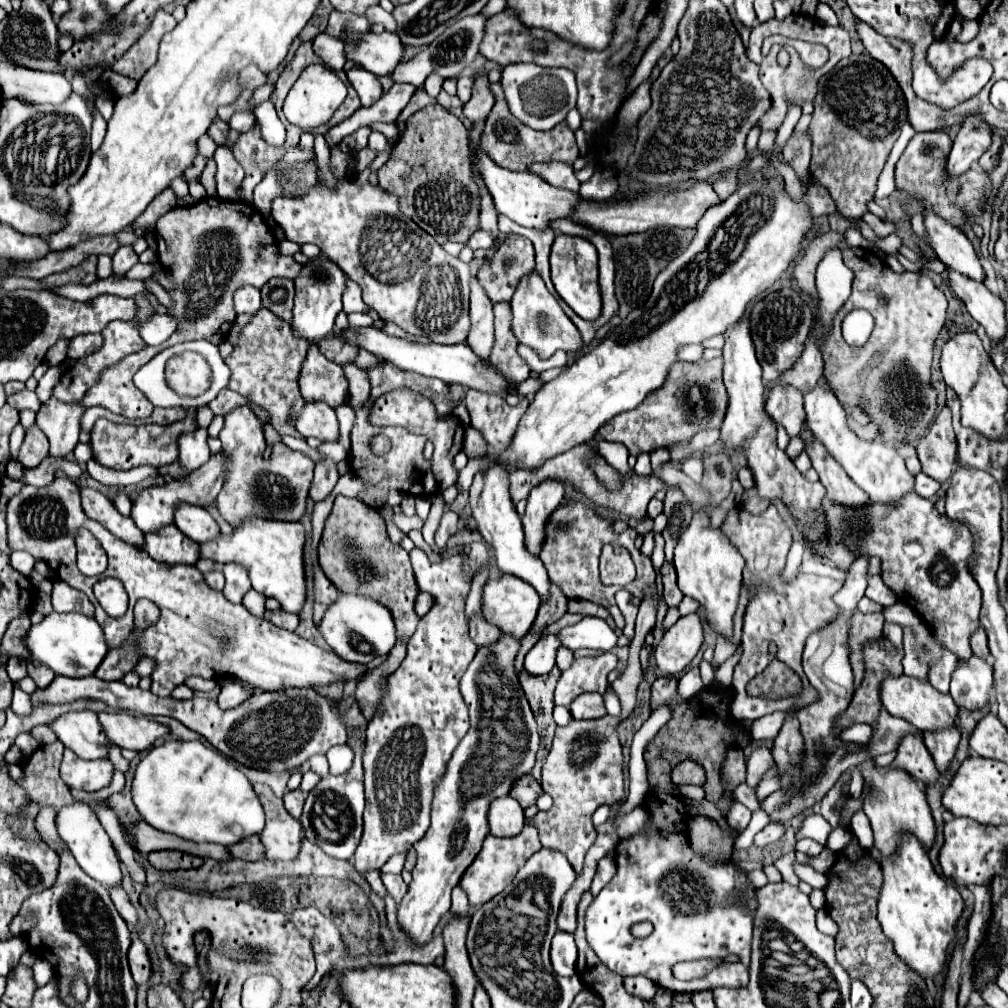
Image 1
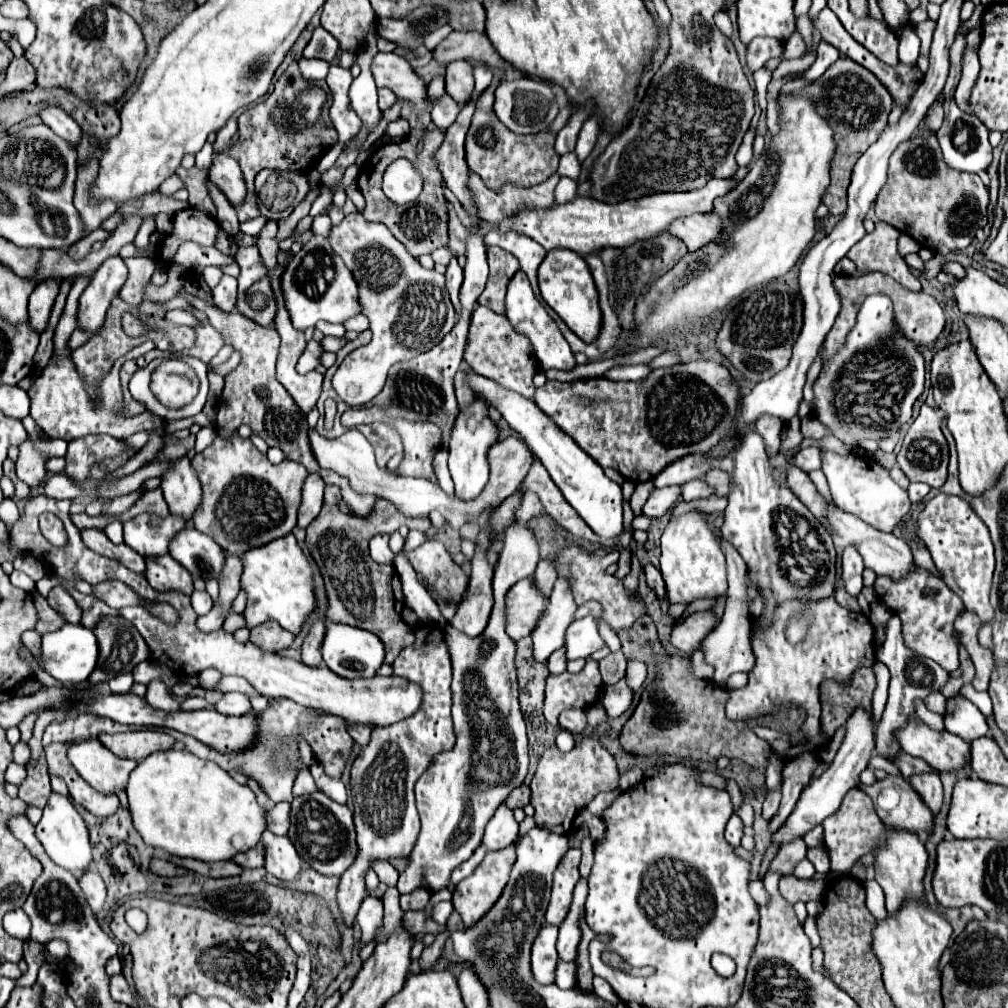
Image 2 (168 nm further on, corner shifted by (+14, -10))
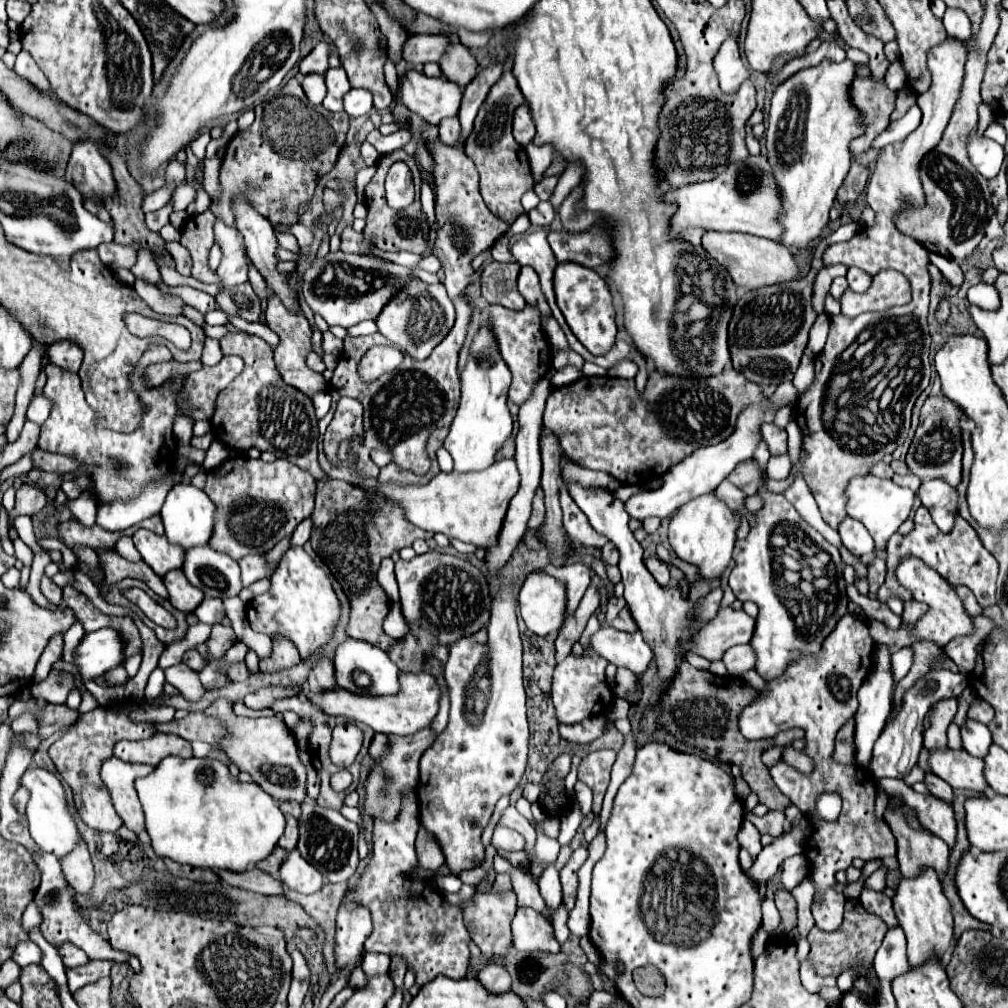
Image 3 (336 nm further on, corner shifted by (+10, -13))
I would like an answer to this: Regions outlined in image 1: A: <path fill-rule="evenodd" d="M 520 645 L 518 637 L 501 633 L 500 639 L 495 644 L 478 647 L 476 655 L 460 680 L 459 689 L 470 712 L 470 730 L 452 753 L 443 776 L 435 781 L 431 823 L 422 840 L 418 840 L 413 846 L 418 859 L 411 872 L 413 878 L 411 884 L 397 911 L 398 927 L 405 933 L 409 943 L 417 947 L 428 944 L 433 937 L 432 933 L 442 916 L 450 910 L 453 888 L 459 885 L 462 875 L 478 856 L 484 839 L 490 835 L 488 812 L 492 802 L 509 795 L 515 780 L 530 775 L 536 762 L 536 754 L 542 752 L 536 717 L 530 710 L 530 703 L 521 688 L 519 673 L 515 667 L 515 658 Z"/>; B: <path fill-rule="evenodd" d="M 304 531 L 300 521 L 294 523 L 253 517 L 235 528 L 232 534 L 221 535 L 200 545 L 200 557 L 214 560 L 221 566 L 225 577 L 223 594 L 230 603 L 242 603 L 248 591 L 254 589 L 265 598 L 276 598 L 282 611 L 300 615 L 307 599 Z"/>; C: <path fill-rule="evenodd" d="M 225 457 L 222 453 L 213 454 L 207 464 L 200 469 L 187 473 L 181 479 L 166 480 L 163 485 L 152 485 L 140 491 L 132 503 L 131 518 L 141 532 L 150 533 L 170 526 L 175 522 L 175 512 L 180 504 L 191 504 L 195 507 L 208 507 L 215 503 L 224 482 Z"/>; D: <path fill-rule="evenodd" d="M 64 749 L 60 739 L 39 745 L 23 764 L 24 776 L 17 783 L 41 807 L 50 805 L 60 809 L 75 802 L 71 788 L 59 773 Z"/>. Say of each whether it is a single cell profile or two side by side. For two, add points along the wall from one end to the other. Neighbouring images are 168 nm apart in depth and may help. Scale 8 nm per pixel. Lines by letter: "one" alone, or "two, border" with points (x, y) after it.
A: one
B: two, border (221, 566), (226, 562), (241, 563), (247, 569), (250, 584), (253, 588)
C: one
D: one

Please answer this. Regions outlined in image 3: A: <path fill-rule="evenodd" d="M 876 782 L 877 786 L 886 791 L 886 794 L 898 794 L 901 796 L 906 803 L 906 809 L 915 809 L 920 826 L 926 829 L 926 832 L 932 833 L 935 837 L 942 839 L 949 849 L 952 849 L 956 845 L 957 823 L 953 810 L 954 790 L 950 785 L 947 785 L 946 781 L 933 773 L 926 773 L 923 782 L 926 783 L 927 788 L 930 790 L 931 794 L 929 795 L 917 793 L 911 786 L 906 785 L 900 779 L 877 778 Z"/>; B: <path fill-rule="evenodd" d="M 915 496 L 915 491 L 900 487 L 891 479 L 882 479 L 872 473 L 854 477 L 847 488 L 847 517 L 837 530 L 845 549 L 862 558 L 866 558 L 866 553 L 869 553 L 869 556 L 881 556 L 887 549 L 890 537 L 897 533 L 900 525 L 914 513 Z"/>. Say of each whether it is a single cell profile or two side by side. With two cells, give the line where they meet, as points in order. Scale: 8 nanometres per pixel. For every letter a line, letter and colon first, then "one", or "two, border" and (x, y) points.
A: two, border (930, 794), (941, 799), (952, 804)
B: two, border (847, 516), (856, 518), (865, 526), (873, 541), (874, 554)

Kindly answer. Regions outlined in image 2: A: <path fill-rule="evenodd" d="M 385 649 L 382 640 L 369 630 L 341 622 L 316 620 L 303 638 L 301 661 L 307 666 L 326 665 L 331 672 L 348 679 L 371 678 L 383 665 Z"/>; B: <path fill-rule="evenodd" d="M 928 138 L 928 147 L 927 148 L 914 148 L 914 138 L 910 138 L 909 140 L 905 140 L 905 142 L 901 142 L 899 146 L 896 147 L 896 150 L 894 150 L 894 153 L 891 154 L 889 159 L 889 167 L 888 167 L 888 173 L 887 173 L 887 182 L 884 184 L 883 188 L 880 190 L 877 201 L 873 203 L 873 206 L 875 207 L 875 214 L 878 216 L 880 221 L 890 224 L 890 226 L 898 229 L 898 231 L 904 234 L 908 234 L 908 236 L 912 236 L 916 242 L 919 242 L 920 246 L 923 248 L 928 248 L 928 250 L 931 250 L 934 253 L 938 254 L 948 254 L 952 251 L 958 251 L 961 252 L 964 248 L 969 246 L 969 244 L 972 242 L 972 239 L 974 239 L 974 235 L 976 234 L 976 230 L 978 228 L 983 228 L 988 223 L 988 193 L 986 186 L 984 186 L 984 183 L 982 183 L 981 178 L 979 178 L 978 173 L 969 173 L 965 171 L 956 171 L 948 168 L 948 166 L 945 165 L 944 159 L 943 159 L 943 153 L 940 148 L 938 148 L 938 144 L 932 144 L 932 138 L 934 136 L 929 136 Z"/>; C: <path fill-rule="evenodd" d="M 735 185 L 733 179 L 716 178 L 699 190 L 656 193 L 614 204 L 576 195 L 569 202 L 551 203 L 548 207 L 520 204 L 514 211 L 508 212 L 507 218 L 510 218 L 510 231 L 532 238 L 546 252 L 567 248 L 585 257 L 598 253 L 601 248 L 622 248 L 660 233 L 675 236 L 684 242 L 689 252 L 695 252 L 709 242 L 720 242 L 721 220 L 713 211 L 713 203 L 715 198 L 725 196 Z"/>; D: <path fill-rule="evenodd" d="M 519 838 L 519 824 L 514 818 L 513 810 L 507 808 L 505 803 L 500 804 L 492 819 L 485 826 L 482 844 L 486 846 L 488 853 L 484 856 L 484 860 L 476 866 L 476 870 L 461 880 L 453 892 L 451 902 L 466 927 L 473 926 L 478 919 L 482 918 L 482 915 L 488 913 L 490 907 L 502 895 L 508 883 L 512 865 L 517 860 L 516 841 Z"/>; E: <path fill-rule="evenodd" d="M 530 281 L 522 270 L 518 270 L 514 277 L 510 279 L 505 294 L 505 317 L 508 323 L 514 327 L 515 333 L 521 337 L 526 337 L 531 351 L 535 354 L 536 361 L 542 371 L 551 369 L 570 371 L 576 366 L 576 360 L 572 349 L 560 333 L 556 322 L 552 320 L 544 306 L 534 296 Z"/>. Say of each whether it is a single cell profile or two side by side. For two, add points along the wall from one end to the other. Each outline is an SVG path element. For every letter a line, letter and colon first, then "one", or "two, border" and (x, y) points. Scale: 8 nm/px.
A: two, border (325, 625), (319, 647), (324, 664)
B: one
C: two, border (713, 211), (695, 212), (676, 217), (663, 232)
D: two, border (515, 842), (501, 849), (488, 851)
E: one

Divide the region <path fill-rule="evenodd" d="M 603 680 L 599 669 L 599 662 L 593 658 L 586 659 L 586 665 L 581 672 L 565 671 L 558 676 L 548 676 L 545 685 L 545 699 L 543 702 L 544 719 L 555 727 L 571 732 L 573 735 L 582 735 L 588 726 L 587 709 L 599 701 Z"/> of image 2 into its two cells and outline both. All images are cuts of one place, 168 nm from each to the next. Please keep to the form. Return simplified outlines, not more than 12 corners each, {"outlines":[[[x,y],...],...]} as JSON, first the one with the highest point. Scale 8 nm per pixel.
{"outlines":[[[599,662],[548,676],[544,719],[558,727],[563,710],[590,708],[602,688]],[[587,709],[563,710],[559,725],[573,735],[582,735],[588,726]]]}

